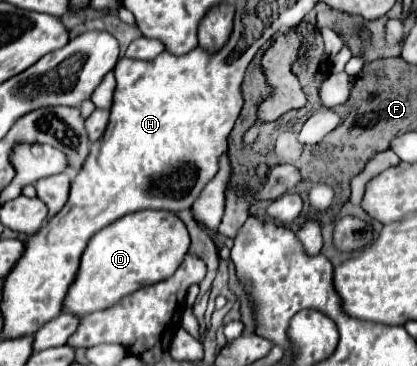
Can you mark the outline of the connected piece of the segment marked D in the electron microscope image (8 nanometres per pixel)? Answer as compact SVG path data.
M137 211L107 225L91 237L79 265L79 273L67 293L65 309L87 315L107 309L151 283L171 277L185 259L191 239L185 223L173 211Z

